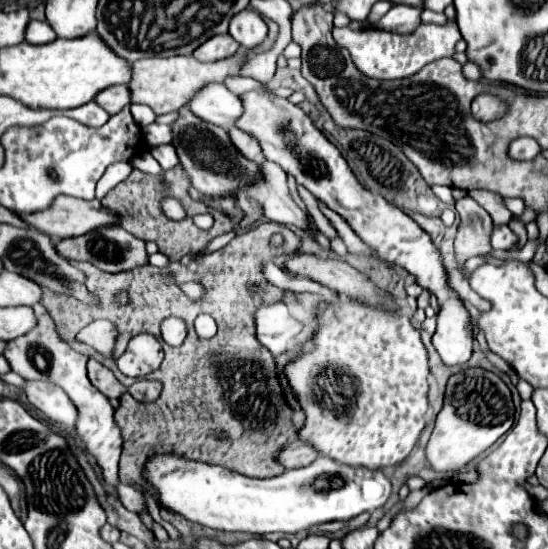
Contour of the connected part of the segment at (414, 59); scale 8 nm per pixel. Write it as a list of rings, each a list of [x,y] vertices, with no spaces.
[[[447,20],[445,24],[421,24],[413,34],[395,34],[379,28],[363,28],[363,30],[351,30],[349,26],[333,28],[333,38],[339,46],[345,46],[351,52],[355,66],[365,76],[379,80],[395,80],[419,72],[425,64],[433,60],[453,56],[455,44],[457,40],[461,40],[461,34],[455,20]]]

